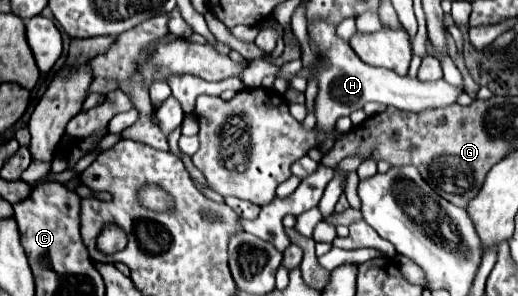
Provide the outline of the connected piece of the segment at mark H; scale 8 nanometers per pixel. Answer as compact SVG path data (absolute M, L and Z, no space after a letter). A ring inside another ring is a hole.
M315 19L307 27L309 43L315 47L315 61L309 67L303 67L297 77L303 77L307 81L317 81L317 99L315 99L315 117L317 117L317 141L319 151L323 155L329 153L335 141L335 125L339 117L347 117L353 111L361 109L365 103L375 101L383 105L393 105L403 111L423 111L423 109L435 109L443 105L455 103L457 95L461 93L459 87L453 87L445 83L443 79L435 83L423 83L419 79L401 77L389 69L373 67L363 61L359 61L357 53L351 49L351 45L341 39L335 31L335 25L325 23L323 19Z

